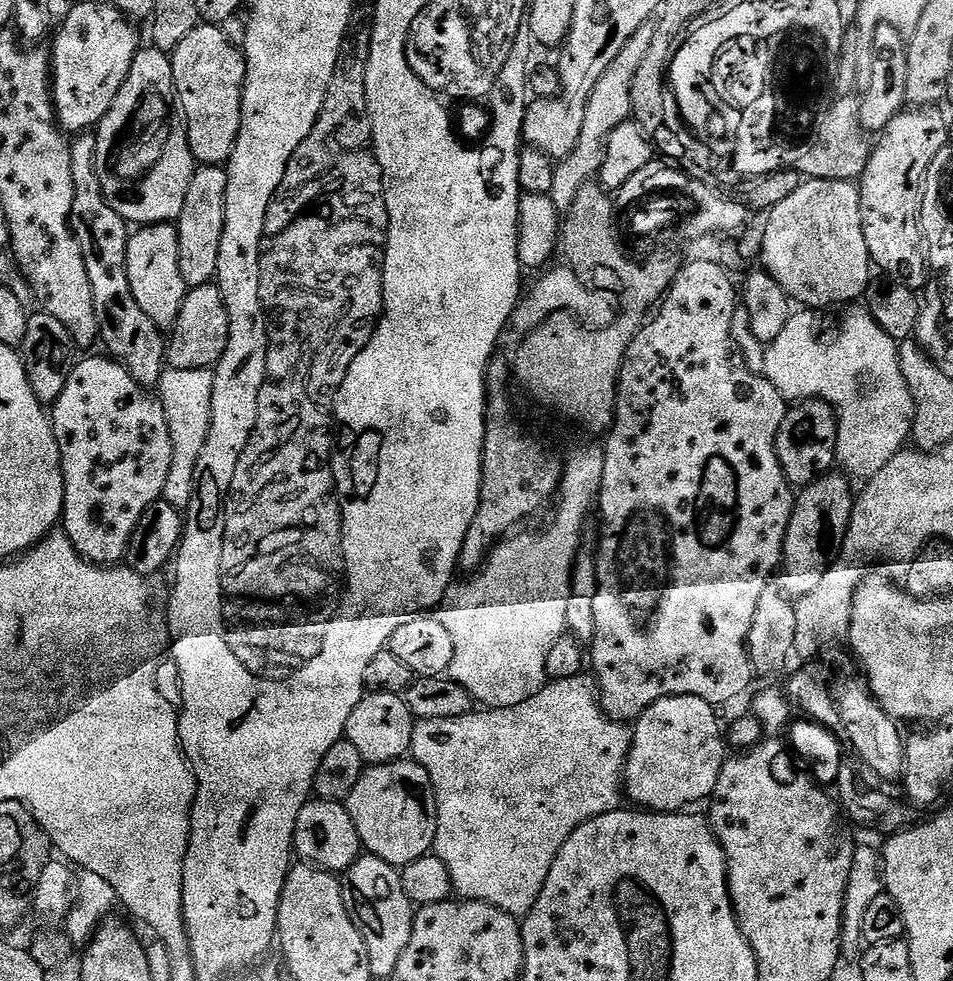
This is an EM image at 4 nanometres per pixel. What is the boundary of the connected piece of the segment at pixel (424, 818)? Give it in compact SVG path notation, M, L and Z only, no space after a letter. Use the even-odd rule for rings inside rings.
M411 758L392 764L365 767L358 786L349 794L346 807L358 830L363 851L382 858L391 868L403 870L410 862L429 855L436 843L436 795L430 774Z

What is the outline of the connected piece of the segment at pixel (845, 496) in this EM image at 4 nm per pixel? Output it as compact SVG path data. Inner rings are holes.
M825 474L812 481L795 497L792 505L792 517L784 539L783 559L796 568L816 568L827 565L839 552L846 530L852 521L854 491L848 483L849 477L844 474L832 476Z

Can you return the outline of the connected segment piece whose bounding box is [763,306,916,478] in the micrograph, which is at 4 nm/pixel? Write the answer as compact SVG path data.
M852 306L845 312L848 313L840 324L840 333L833 340L819 340L816 337L816 320L812 317L815 315L808 310L793 311L782 334L778 334L778 338L774 338L774 342L764 349L763 375L784 395L785 401L819 398L833 405L838 413L836 458L839 467L844 467L841 469L849 477L870 478L878 474L878 470L882 470L890 458L901 452L907 440L909 443L916 419L916 398L914 389L908 384L898 341L878 324L867 307Z

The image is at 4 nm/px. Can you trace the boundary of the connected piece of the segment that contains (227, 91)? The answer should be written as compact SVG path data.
M202 22L190 30L182 42L178 42L170 59L176 99L182 123L188 129L192 158L200 164L223 165L232 157L240 133L246 78L244 53L234 42L230 42L230 38L226 38L223 27Z

